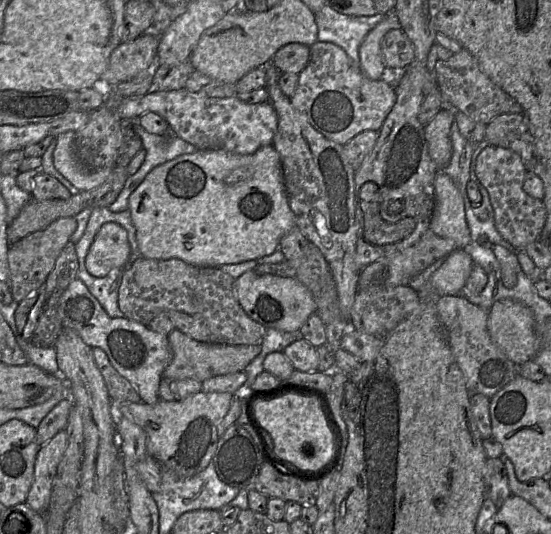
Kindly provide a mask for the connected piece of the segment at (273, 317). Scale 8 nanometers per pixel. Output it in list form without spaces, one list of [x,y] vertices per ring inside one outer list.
[[[250,270],[235,280],[234,292],[245,313],[265,328],[299,334],[301,326],[316,312],[316,303],[311,292],[293,278],[259,275]]]

